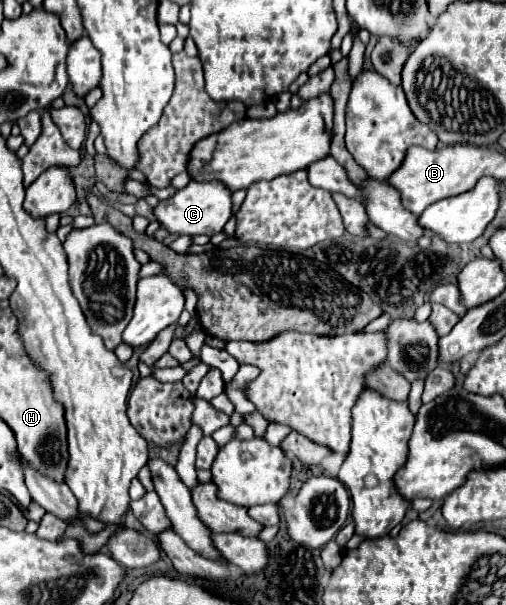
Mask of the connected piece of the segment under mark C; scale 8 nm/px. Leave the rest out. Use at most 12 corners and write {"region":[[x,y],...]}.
{"region":[[192,181],[154,211],[170,233],[212,237],[232,217],[232,191]]}

